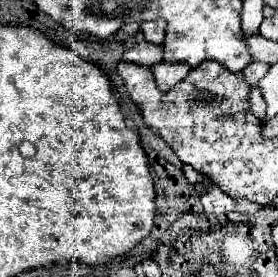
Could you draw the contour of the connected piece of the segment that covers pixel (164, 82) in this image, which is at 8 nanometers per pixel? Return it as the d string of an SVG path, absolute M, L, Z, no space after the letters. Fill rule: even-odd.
M159 62L151 66L155 82L161 90L171 90L171 86L179 84L187 72L191 70L191 66L187 62Z

